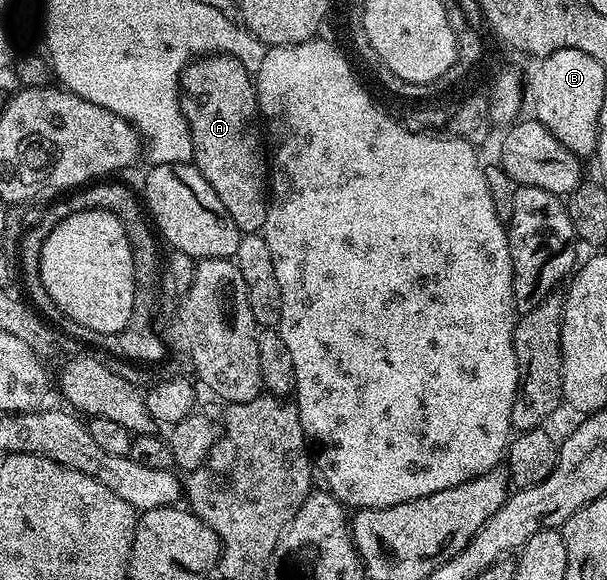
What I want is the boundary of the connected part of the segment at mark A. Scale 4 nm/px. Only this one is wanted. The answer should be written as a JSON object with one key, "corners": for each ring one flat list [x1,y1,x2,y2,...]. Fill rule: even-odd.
{"corners":[[209,54,188,63,180,74,180,110,188,121,188,131,192,137,192,162,200,175,208,181,210,188,218,192,222,208,234,220,241,235,263,231,268,198,266,197,266,150,260,147,262,130,252,126,258,122,256,87,254,78,236,58,229,54]]}

